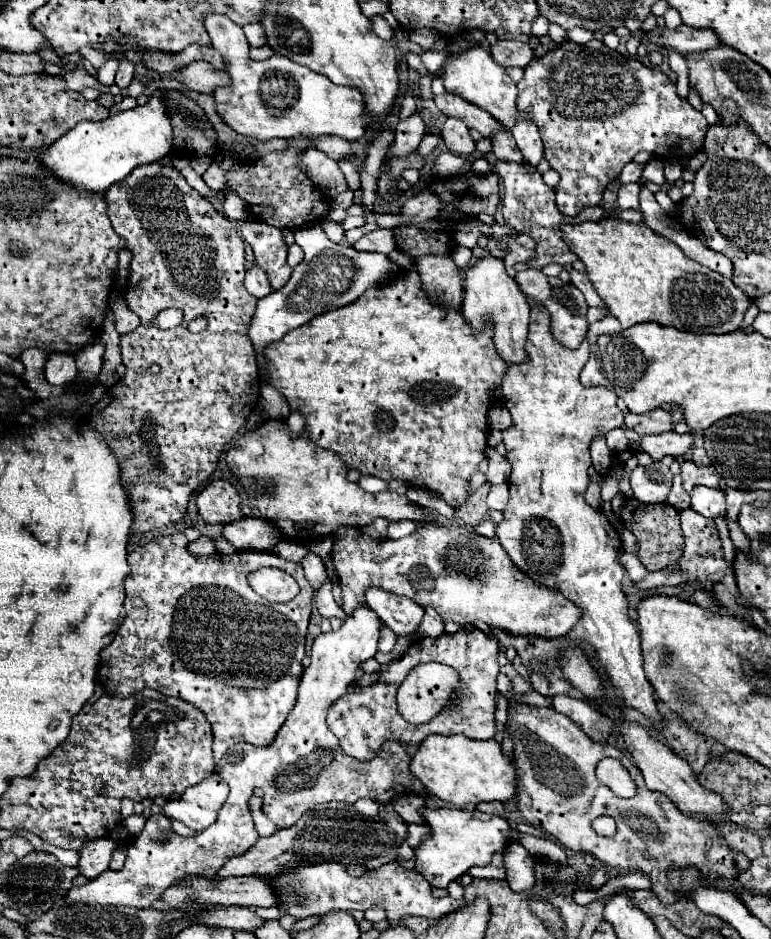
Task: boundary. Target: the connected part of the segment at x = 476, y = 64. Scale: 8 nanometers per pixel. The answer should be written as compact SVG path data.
M472 46L466 48L464 52L452 54L452 60L448 62L448 68L444 70L444 86L446 92L460 96L462 100L476 104L478 108L486 110L492 118L496 118L504 128L512 130L516 124L516 84L512 82L512 78L506 74L506 70L498 64L494 64L494 60L490 60L488 52L480 46Z

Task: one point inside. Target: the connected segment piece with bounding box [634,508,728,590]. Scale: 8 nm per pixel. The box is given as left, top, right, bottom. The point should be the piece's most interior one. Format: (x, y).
(703, 561)

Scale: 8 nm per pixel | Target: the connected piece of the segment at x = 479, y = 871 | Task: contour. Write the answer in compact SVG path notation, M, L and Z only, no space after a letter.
M494 854L490 864L486 864L486 866L473 866L470 868L470 874L474 878L504 878L506 870L502 866L502 854Z

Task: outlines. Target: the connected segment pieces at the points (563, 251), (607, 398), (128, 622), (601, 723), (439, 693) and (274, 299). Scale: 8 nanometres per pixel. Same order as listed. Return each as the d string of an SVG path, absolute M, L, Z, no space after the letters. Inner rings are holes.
M496 160L496 166L490 168L486 174L490 174L490 172L498 174L504 180L504 196L506 196L506 202L504 202L504 220L506 220L506 224L512 230L516 230L516 232L524 232L524 234L532 236L534 242L536 242L536 258L528 262L534 268L542 268L542 266L552 264L552 262L564 266L564 264L572 264L572 262L578 260L568 250L568 246L562 240L562 232L560 232L562 224L574 224L574 222L586 222L586 220L594 222L594 220L600 220L600 218L608 216L600 206L582 208L582 212L578 216L574 216L574 218L562 216L562 212L556 208L554 188L544 184L542 174L534 166L530 166L526 162L516 164L516 162L510 162L510 160Z
M532 306L530 310L530 332L526 340L528 358L522 364L512 364L504 376L502 384L502 404L512 414L512 428L504 432L506 458L510 462L512 474L508 478L510 500L504 508L504 520L496 528L498 542L510 556L510 560L524 572L528 572L534 580L566 594L568 600L582 608L582 618L572 632L578 632L578 638L588 640L604 664L608 680L614 688L622 690L624 704L636 708L652 722L662 724L662 716L658 714L656 700L652 698L654 690L644 676L642 654L640 654L640 636L634 624L628 618L628 600L622 592L624 568L618 562L618 546L620 538L612 524L606 520L604 512L592 508L584 500L584 492L588 488L588 468L590 468L590 442L598 434L606 434L624 424L624 414L616 408L616 394L608 388L584 388L578 380L582 364L586 364L588 342L584 340L580 348L570 350L554 340L550 332L550 314L542 306Z
M182 532L152 540L146 546L136 548L128 554L128 564L132 572L124 582L126 618L112 644L100 652L98 680L102 682L104 690L116 698L130 698L136 690L152 688L166 696L182 698L204 712L214 734L214 774L208 780L190 786L180 800L168 800L164 804L166 816L186 824L196 832L202 832L214 824L218 808L222 806L222 800L226 800L224 780L220 778L222 754L238 742L270 746L296 704L298 682L304 672L302 658L306 628L310 620L310 616L304 616L304 612L310 614L312 610L312 586L308 580L304 580L304 572L298 562L284 560L274 552L240 550L230 556L220 552L210 556L194 556L188 552L188 540ZM264 566L288 572L298 582L300 594L286 604L268 602L256 596L254 590L246 584L246 572Z
M566 694L554 696L552 706L556 712L568 716L576 726L580 726L594 742L606 742L614 730L614 722L600 712L596 712L586 700L572 698Z
M428 662L416 666L400 684L398 688L398 712L404 720L412 724L422 724L426 720L432 720L434 714L438 714L446 704L450 702L450 694L458 686L458 674L452 668L446 668L438 662Z
M306 224L302 228L294 230L296 244L304 250L304 258L310 258L310 264L304 260L292 270L292 278L288 284L280 290L274 290L270 296L258 300L258 306L254 310L254 316L248 326L250 342L258 354L258 366L264 378L264 348L272 342L282 340L282 336L288 330L300 328L302 324L310 322L314 316L324 314L326 310L334 310L340 306L346 306L360 298L370 286L376 286L384 282L390 274L400 272L396 264L390 264L390 258L386 254L378 252L358 252L354 248L346 248L342 244L334 244L328 240L320 224Z

